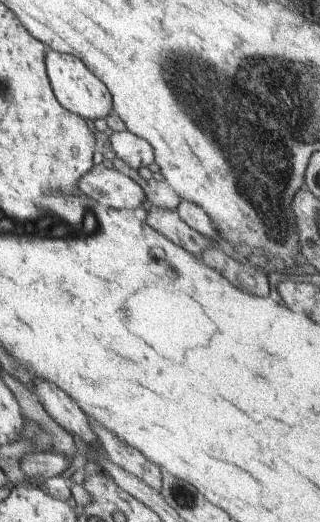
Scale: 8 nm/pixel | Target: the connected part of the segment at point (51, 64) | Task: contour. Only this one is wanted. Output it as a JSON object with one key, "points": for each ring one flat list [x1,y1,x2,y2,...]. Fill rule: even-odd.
{"points":[[55,50,47,51,45,57,46,72,50,77,50,86,56,100,68,112,82,117,84,120,90,119,93,122,97,119,106,119,113,112,113,102,111,94,106,85,85,67,78,57]]}

